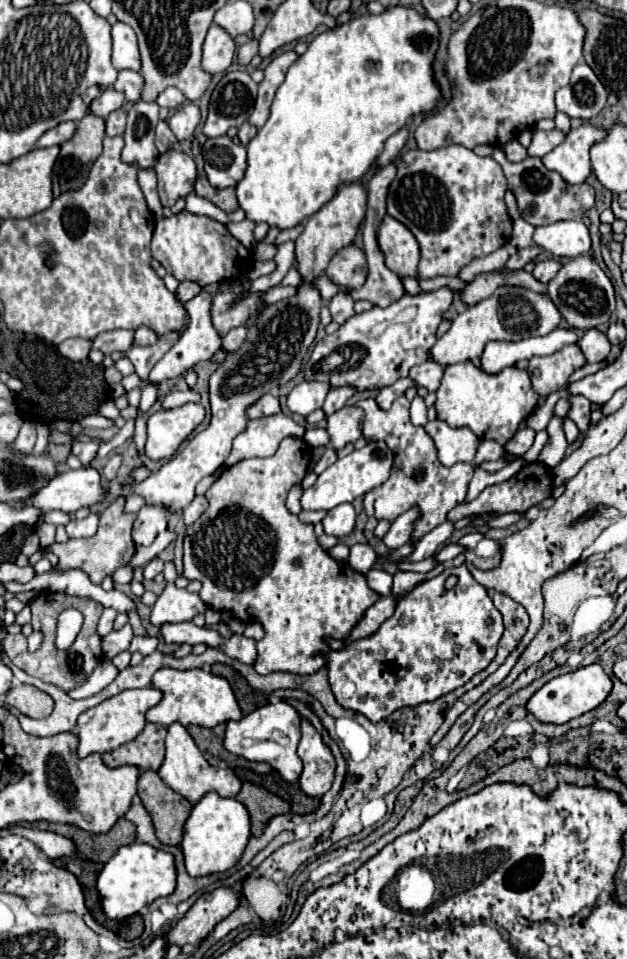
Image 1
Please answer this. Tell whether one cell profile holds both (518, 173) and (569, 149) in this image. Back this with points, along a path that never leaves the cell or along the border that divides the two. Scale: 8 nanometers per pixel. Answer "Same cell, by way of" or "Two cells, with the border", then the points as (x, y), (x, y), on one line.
Two cells, with the border (541, 157), (544, 166), (548, 170), (558, 172), (558, 174), (560, 174), (560, 176), (562, 176), (562, 178), (569, 185), (581, 184), (586, 181)

